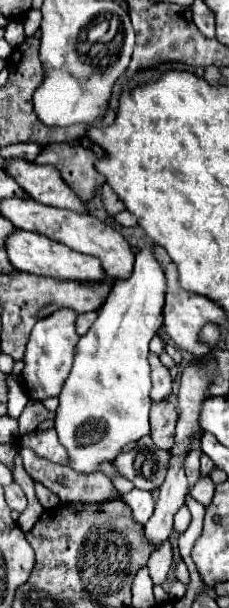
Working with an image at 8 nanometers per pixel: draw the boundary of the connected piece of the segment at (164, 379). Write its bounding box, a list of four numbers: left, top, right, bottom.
[148,354,172,402]

